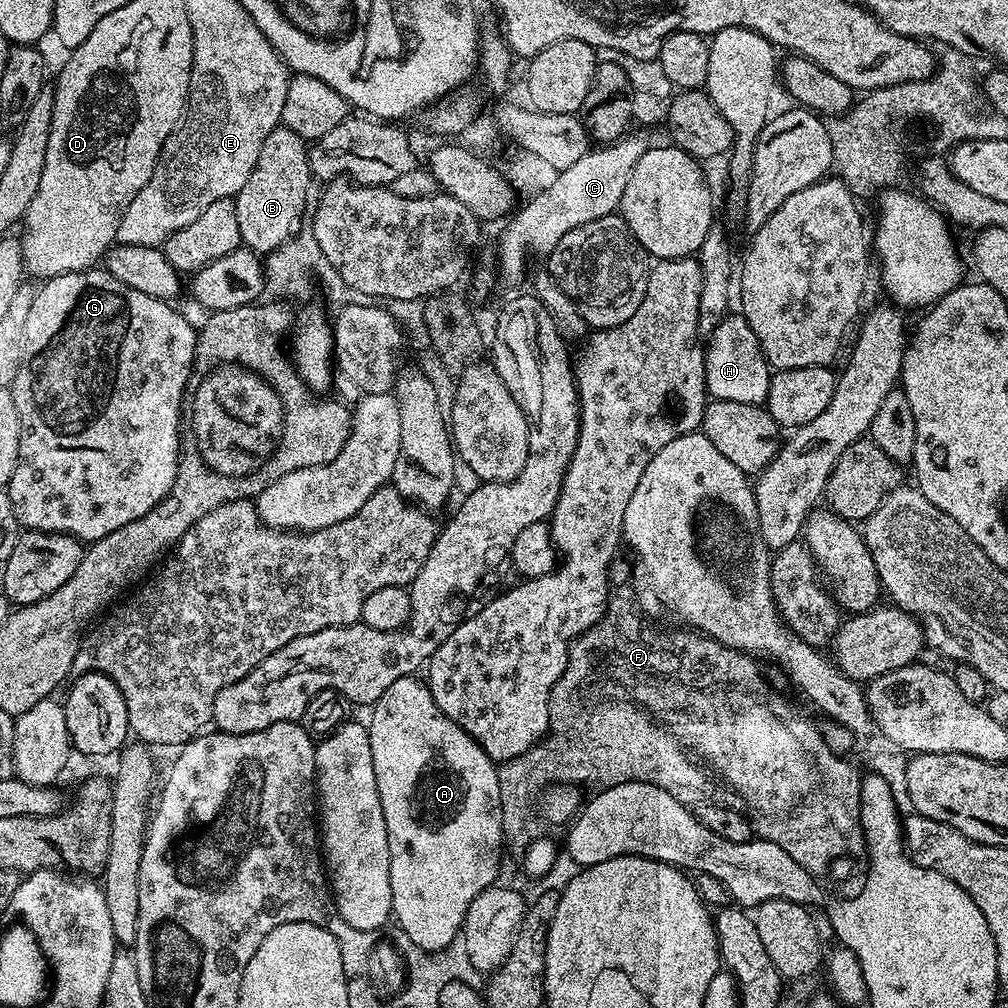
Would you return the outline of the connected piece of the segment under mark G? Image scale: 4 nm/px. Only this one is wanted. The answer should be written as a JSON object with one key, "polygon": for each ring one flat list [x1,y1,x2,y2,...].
{"polygon":[[106,270,62,274,53,280,43,281,39,287,35,289,36,297,26,318,22,362,10,389,14,406,18,409,18,422,22,422,22,434,18,446,18,462,6,491,21,529,57,532,63,536,73,536,81,542,101,540,106,538,106,534,114,534,114,530,122,530,122,526,150,514,150,510,165,500,174,486,182,443,184,389,192,376,192,363,196,361,198,332,195,327,192,329,191,322,182,313,172,309,173,305,169,301,150,298,150,294,142,294,142,290,134,290,118,282,118,278]]}

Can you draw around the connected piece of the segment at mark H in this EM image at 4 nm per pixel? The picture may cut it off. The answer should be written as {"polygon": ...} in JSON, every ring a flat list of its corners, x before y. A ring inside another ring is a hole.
{"polygon":[[743,315,725,316,707,340,704,348,704,386,707,395,712,400,763,405,768,398,772,372,754,330,750,330]]}

